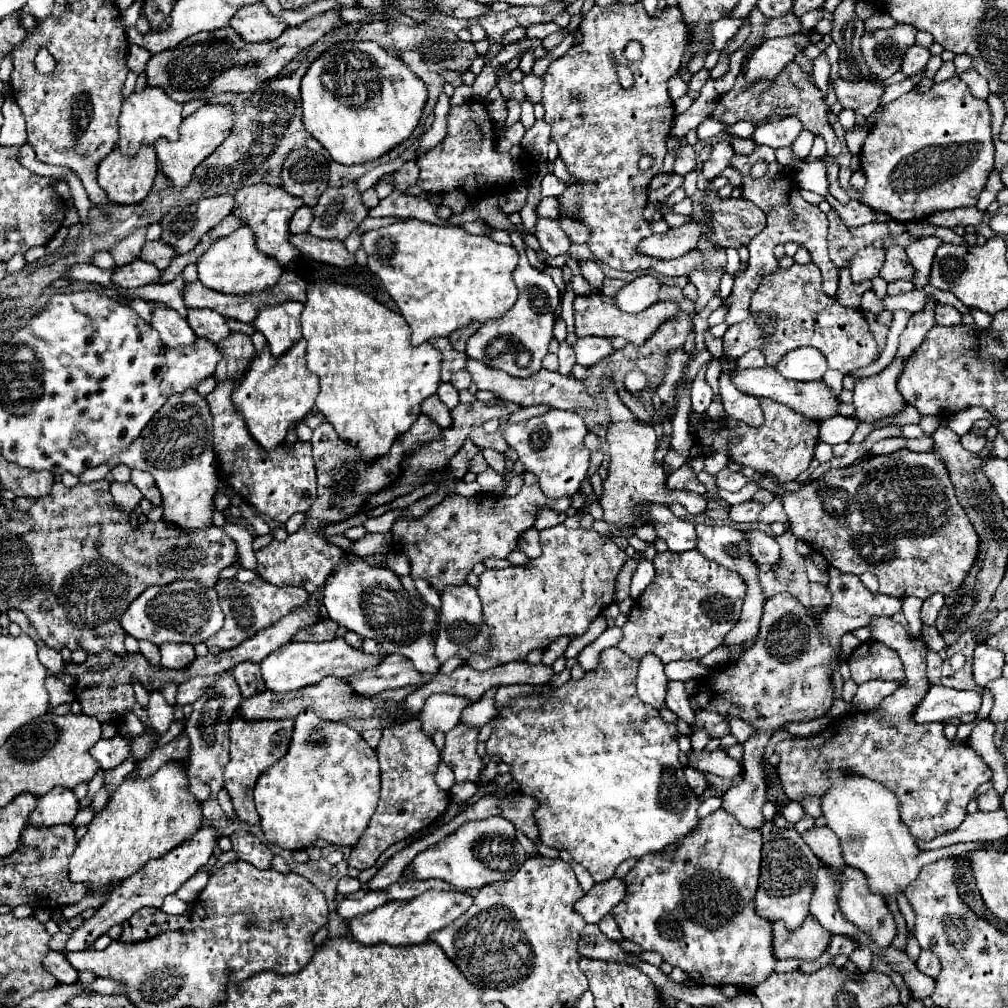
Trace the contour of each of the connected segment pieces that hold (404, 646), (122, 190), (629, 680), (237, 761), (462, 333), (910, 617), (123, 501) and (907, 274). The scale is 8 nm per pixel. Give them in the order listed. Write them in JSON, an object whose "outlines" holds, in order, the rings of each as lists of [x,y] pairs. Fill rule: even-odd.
{"outlines":[[[[339,562],[325,584],[323,604],[329,618],[339,626],[363,636],[373,638],[387,654],[401,654],[409,658],[423,674],[437,674],[441,664],[435,658],[435,632],[439,614],[421,598],[409,594],[395,572],[389,568],[375,568],[365,562]]],[[[141,146],[139,152],[135,156],[123,156],[119,152],[119,148],[113,148],[101,162],[97,168],[97,182],[99,186],[107,192],[111,202],[117,204],[137,204],[141,202],[155,180],[155,172],[157,172],[157,156],[155,156],[155,148],[153,146]]],[[[609,648],[603,650],[597,662],[595,670],[585,672],[585,676],[581,680],[569,680],[563,686],[551,686],[551,684],[543,684],[543,686],[533,686],[533,684],[511,684],[511,686],[501,686],[495,692],[495,718],[489,722],[489,726],[493,726],[493,734],[491,738],[485,742],[487,746],[487,754],[489,756],[499,756],[501,762],[511,766],[511,776],[513,782],[519,784],[519,792],[525,796],[533,796],[537,798],[539,806],[533,812],[533,818],[539,826],[539,840],[545,846],[557,848],[557,850],[567,850],[573,858],[573,862],[585,866],[591,876],[595,878],[595,882],[603,882],[607,878],[613,876],[615,868],[625,862],[627,858],[641,858],[645,854],[651,852],[663,852],[665,846],[681,840],[685,834],[689,834],[699,818],[697,818],[697,808],[699,808],[699,798],[693,796],[693,792],[689,790],[685,776],[683,776],[683,766],[679,762],[679,746],[677,746],[677,726],[665,722],[659,712],[653,706],[647,706],[645,702],[641,702],[637,698],[635,692],[635,678],[637,678],[637,660],[631,660],[625,652],[621,652],[619,648]]],[[[237,714],[231,718],[229,736],[231,736],[231,762],[225,766],[225,790],[233,800],[237,816],[249,824],[257,824],[257,810],[253,806],[253,786],[261,772],[265,772],[273,762],[279,762],[285,756],[289,738],[293,732],[293,720],[245,720]]],[[[471,322],[471,324],[459,328],[457,332],[453,332],[453,334],[449,336],[451,346],[453,346],[455,350],[459,350],[459,352],[465,352],[465,342],[467,342],[467,338],[469,338],[477,328],[479,328],[479,324],[477,324],[477,322]]],[[[903,598],[903,606],[901,606],[901,612],[905,614],[907,622],[909,622],[909,636],[915,639],[921,632],[921,622],[919,622],[919,610],[921,610],[921,600],[919,598]]],[[[111,482],[111,494],[117,506],[121,506],[121,510],[125,512],[131,512],[141,500],[139,490],[131,482]]],[[[893,244],[893,246],[889,246],[885,250],[885,264],[883,264],[879,276],[885,278],[887,282],[893,282],[893,280],[909,280],[909,282],[913,282],[915,268],[911,266],[903,246]]]]}

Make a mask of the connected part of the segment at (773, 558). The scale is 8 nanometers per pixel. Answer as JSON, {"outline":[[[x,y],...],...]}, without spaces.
{"outline":[[[753,530],[753,532],[745,532],[745,536],[749,538],[749,544],[751,544],[751,554],[755,558],[757,564],[777,564],[779,562],[779,544],[775,542],[775,538],[759,532],[759,530]]]}

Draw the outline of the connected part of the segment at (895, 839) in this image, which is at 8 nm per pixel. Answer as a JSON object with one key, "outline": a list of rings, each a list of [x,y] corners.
{"outline":[[[827,770],[825,776],[831,784],[821,796],[821,810],[827,820],[827,828],[831,828],[839,838],[843,860],[861,870],[867,876],[869,890],[885,900],[895,900],[899,894],[905,894],[907,886],[917,878],[921,866],[942,858],[965,856],[985,845],[981,841],[964,842],[937,850],[921,850],[901,820],[897,796],[881,786],[881,782],[855,772],[849,774],[849,770]]]}

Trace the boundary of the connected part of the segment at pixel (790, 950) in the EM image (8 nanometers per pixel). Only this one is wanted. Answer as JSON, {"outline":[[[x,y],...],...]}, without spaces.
{"outline":[[[807,916],[797,930],[785,930],[785,922],[773,922],[773,948],[777,958],[813,960],[827,950],[833,934],[815,916]]]}

